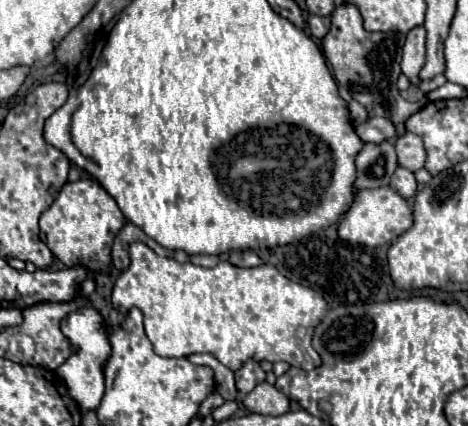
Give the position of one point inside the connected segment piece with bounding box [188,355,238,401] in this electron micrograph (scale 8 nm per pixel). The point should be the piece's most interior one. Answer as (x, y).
(224, 378)

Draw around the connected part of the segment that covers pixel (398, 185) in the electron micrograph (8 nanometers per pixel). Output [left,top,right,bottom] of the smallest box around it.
[390,167,416,199]

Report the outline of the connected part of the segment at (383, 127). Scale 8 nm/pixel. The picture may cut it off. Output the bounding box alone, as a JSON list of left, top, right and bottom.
[356,117,396,143]

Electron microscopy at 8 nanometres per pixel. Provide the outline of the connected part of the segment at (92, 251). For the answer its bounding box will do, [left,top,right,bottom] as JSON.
[40,179,126,275]

